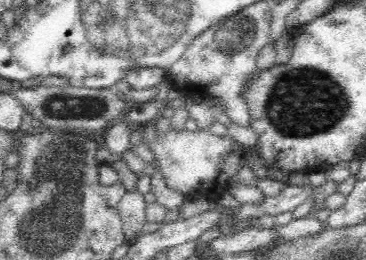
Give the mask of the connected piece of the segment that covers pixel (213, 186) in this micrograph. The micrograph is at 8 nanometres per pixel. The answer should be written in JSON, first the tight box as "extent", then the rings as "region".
{"extent":[142,123,251,203],"region":[[[152,123],[144,125],[142,142],[148,144],[162,168],[164,180],[172,191],[182,192],[187,199],[206,198],[217,203],[222,192],[226,192],[242,164],[250,166],[251,153],[230,136],[220,136],[210,131],[174,130],[168,135],[155,135]]]}

